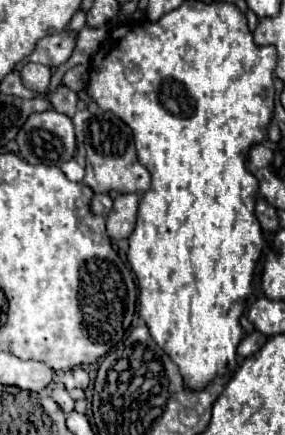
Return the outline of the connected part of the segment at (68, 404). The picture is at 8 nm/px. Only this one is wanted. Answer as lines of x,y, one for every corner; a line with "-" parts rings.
65,387
55,389
55,391
51,393
51,397
57,401
57,405
63,409
63,413
71,413
71,411
73,411
75,401
69,397
69,393
67,393
67,389
65,389

